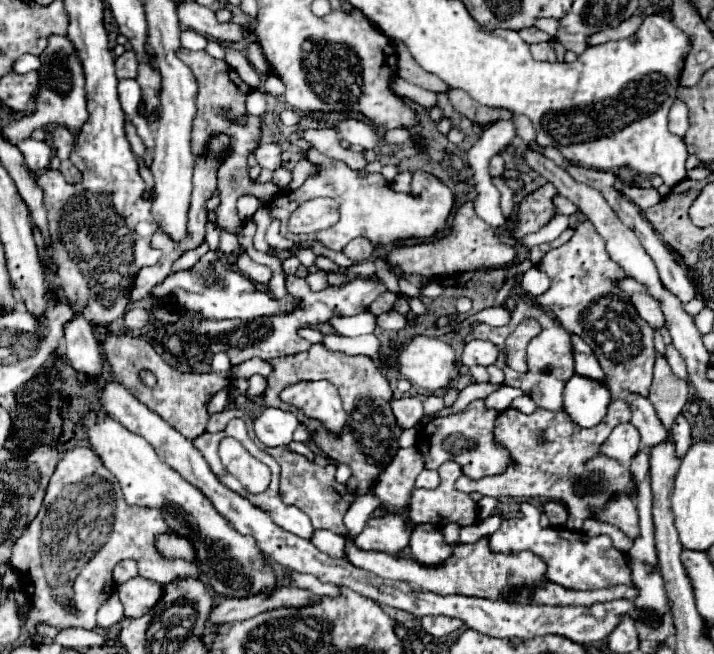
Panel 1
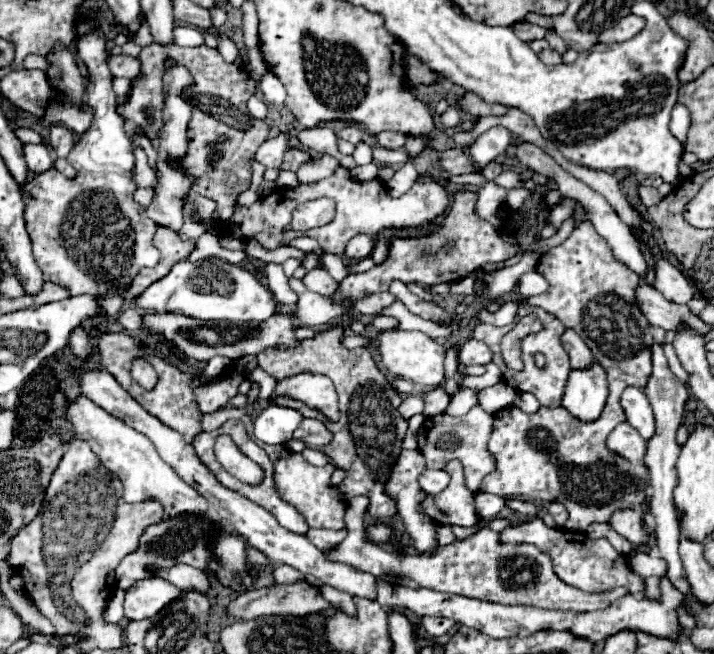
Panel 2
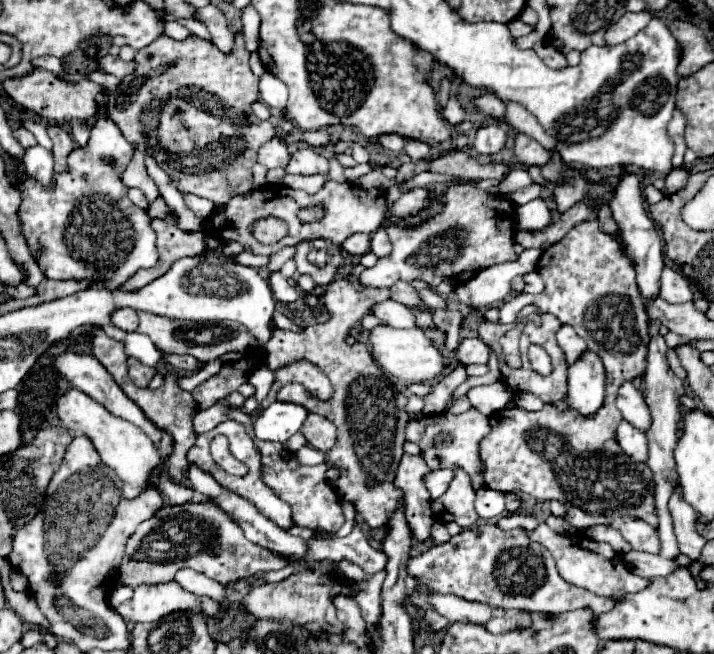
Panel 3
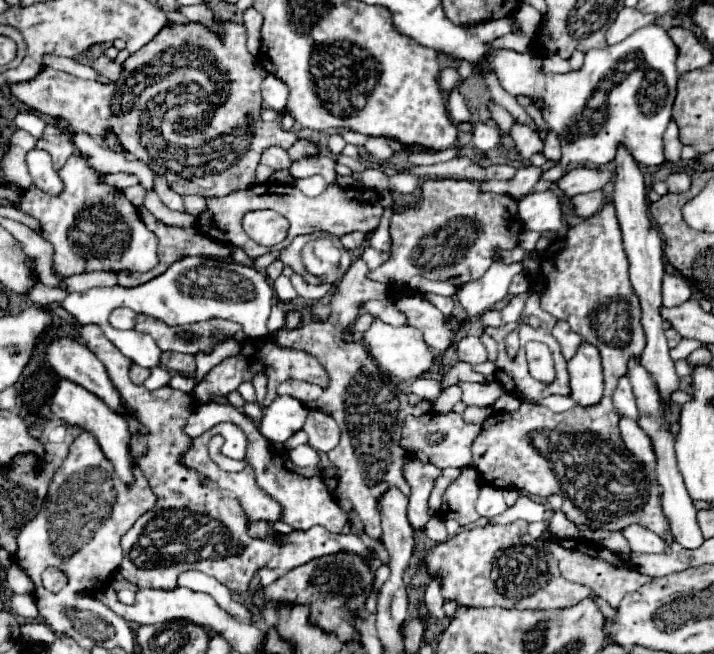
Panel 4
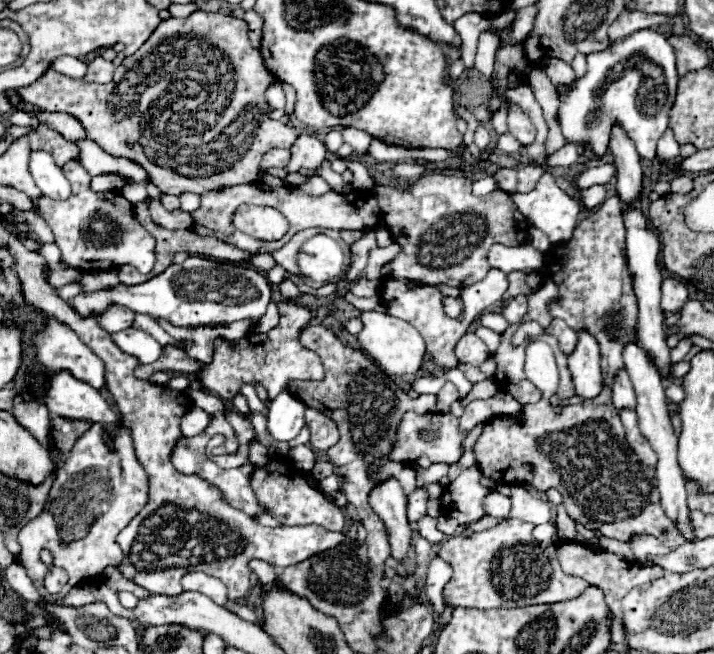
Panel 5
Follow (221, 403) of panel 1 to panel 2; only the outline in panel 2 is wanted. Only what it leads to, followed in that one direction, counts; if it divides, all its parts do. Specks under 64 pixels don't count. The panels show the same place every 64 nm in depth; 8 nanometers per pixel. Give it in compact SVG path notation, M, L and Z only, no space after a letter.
M230 366L216 382L196 388L194 396L200 410L212 412L212 410L218 410L218 406L224 406L232 396L238 394L238 386L242 380L244 380L242 374L238 374L238 370Z

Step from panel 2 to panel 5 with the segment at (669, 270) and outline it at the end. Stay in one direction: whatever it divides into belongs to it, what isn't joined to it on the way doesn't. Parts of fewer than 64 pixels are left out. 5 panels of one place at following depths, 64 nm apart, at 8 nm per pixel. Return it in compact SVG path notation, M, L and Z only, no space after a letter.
M668 278L662 282L660 308L664 314L672 314L672 312L680 310L686 302L688 302L688 288L682 282L678 282L674 278Z

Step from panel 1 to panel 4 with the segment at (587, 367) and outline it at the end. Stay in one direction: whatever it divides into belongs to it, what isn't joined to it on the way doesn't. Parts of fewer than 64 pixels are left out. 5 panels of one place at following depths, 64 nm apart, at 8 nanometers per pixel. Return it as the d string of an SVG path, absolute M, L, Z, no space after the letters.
M558 322L556 326L558 330L552 330L552 334L558 338L558 344L562 348L562 354L566 360L570 360L574 356L574 350L582 344L582 336L576 334L566 322Z

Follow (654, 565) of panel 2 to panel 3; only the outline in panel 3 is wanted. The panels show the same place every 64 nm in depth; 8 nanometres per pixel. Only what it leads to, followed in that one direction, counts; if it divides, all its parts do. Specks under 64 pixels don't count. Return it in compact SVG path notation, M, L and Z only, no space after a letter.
M628 552L624 554L624 560L630 564L634 574L640 574L644 578L660 578L670 574L678 568L688 568L692 564L692 558L686 554L678 554L676 558L664 558L660 554L644 554L644 552Z

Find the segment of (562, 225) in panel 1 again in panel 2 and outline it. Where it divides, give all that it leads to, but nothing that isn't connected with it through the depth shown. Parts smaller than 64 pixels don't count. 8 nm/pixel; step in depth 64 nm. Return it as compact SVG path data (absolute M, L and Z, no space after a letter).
M564 198L560 204L556 204L550 212L550 224L542 230L540 238L550 238L556 232L556 228L562 224L562 220L566 220L574 212L576 206L578 206L578 202L572 198Z

